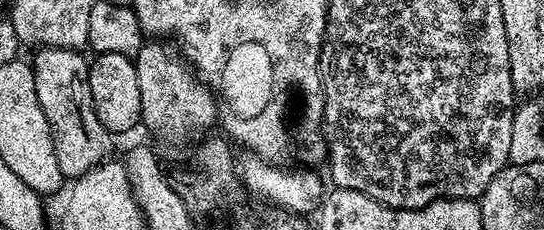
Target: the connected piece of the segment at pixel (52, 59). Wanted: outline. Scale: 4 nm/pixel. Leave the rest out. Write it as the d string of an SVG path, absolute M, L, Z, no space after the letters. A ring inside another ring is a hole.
M38 48L31 57L35 75L35 95L39 95L39 107L47 115L51 135L55 143L55 157L59 159L62 178L81 177L110 156L114 138L99 123L95 103L88 82L90 62L85 53L76 49Z

